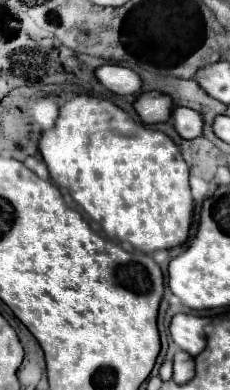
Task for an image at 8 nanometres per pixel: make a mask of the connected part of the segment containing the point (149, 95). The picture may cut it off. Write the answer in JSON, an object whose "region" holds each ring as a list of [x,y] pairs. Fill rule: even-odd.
{"region":[[[146,91],[146,93],[140,93],[136,97],[132,107],[146,125],[152,125],[152,123],[168,121],[174,105],[172,105],[170,97],[158,93],[158,91]]]}

